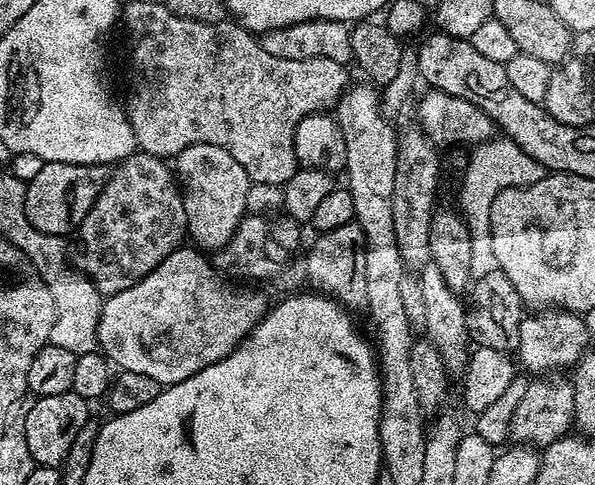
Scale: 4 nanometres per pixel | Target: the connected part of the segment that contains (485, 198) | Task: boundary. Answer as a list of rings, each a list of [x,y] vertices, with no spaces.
[[[496,136],[475,147],[472,159],[464,170],[464,183],[460,186],[459,213],[468,225],[471,243],[470,272],[473,279],[489,275],[498,267],[492,243],[492,225],[490,224],[490,208],[494,200],[503,190],[515,186],[529,186],[546,177],[546,167],[534,160],[518,144],[514,144],[507,136]]]

